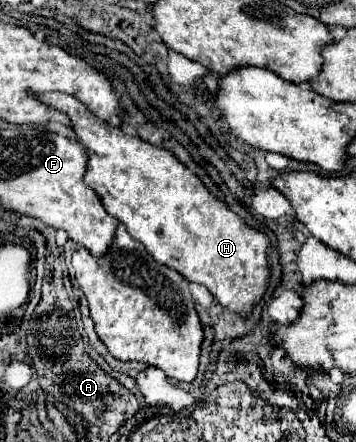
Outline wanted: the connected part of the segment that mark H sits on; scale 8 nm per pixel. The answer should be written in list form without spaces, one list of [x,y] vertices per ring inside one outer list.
[[[29,92],[29,96],[69,116],[77,142],[87,150],[85,186],[97,192],[105,210],[123,222],[127,232],[139,240],[159,264],[175,268],[189,282],[207,286],[231,312],[247,316],[253,310],[269,282],[269,240],[263,232],[249,228],[169,150],[157,148],[139,136],[129,136],[119,126],[107,124],[69,94]]]

